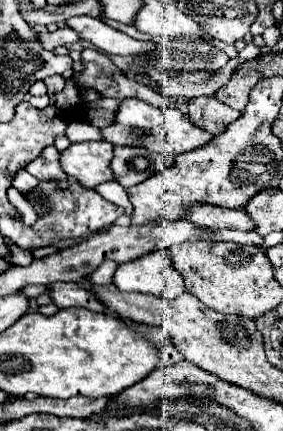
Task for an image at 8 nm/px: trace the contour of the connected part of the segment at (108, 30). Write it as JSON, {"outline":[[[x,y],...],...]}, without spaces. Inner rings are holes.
{"outline":[[[71,17],[67,25],[77,31],[79,39],[93,43],[99,51],[109,55],[151,55],[155,51],[155,41],[139,41],[129,35],[105,25],[101,19],[93,17]]]}

